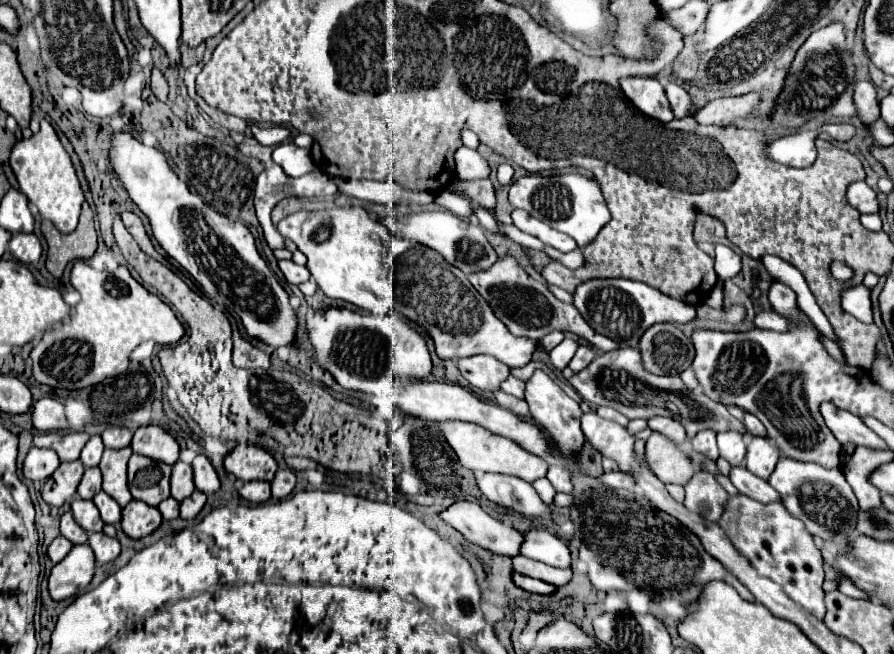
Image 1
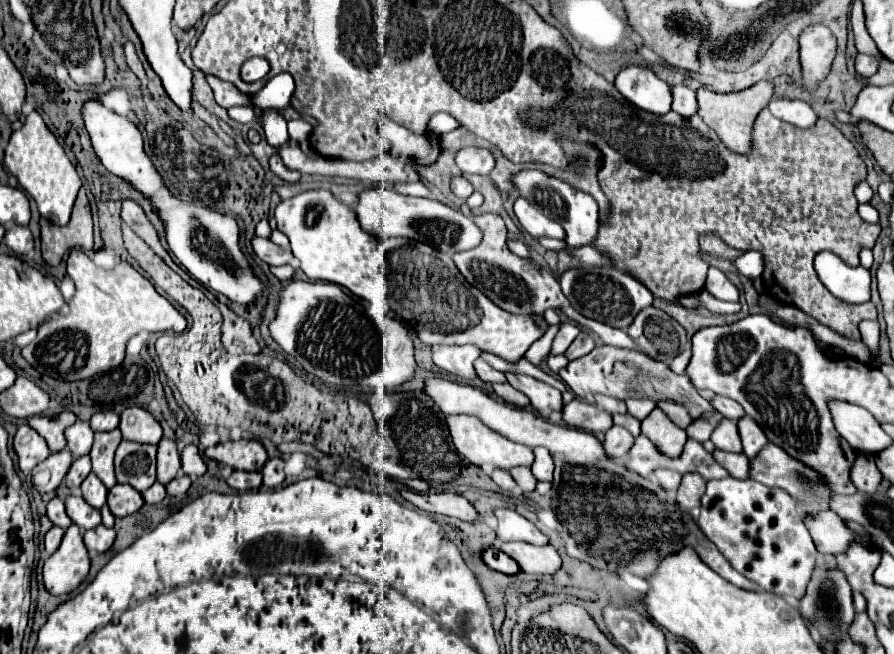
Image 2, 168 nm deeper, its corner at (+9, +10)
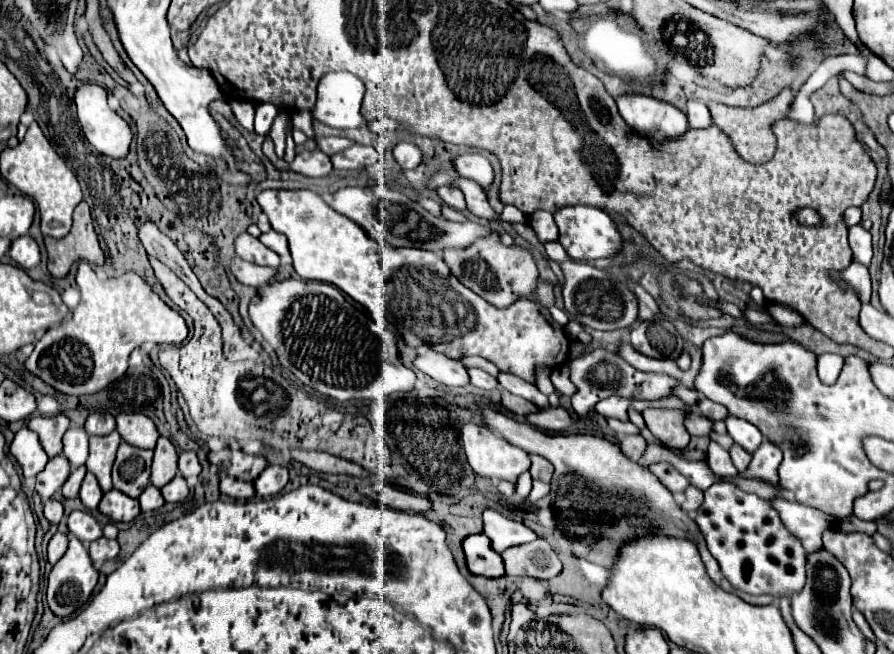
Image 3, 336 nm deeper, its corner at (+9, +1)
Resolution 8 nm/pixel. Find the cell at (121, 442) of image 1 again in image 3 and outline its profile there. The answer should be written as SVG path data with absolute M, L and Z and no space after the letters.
M93 413L87 417L85 431L89 435L107 435L115 431L115 417L111 413Z

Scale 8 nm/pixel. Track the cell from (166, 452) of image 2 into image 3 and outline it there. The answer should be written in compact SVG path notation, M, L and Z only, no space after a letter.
M159 437L151 465L151 485L161 489L177 475L177 451L167 437Z

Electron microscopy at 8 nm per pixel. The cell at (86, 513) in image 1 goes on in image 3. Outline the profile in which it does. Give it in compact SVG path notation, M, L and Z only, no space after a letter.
M73 511L67 523L69 523L69 531L75 533L75 537L81 539L83 543L91 543L103 535L99 523L89 511Z

